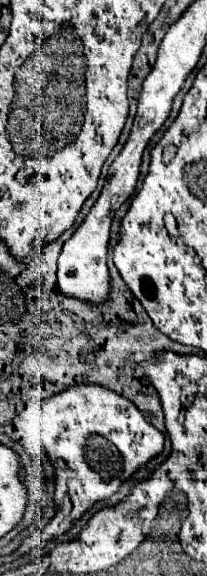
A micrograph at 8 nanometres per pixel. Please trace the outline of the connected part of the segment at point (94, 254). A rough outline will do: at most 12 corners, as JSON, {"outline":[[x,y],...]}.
{"outline":[[86,215],[64,243],[58,287],[90,303],[108,297],[110,219]]}

